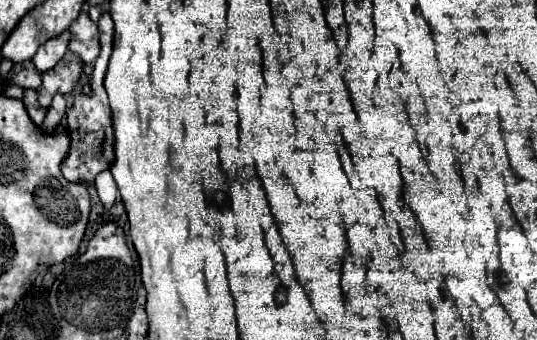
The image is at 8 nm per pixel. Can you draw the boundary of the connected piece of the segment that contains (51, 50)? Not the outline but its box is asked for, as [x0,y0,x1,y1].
[33,30,69,72]

